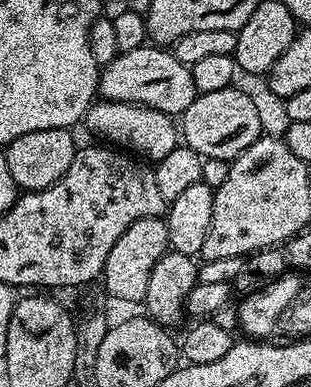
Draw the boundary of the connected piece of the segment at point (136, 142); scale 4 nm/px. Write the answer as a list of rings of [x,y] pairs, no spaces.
[[[105,100],[91,102],[86,110],[84,126],[98,137],[95,139],[154,164],[157,164],[164,156],[168,156],[172,148],[180,145],[180,130],[171,115],[160,112],[156,108],[137,106],[127,102]]]

